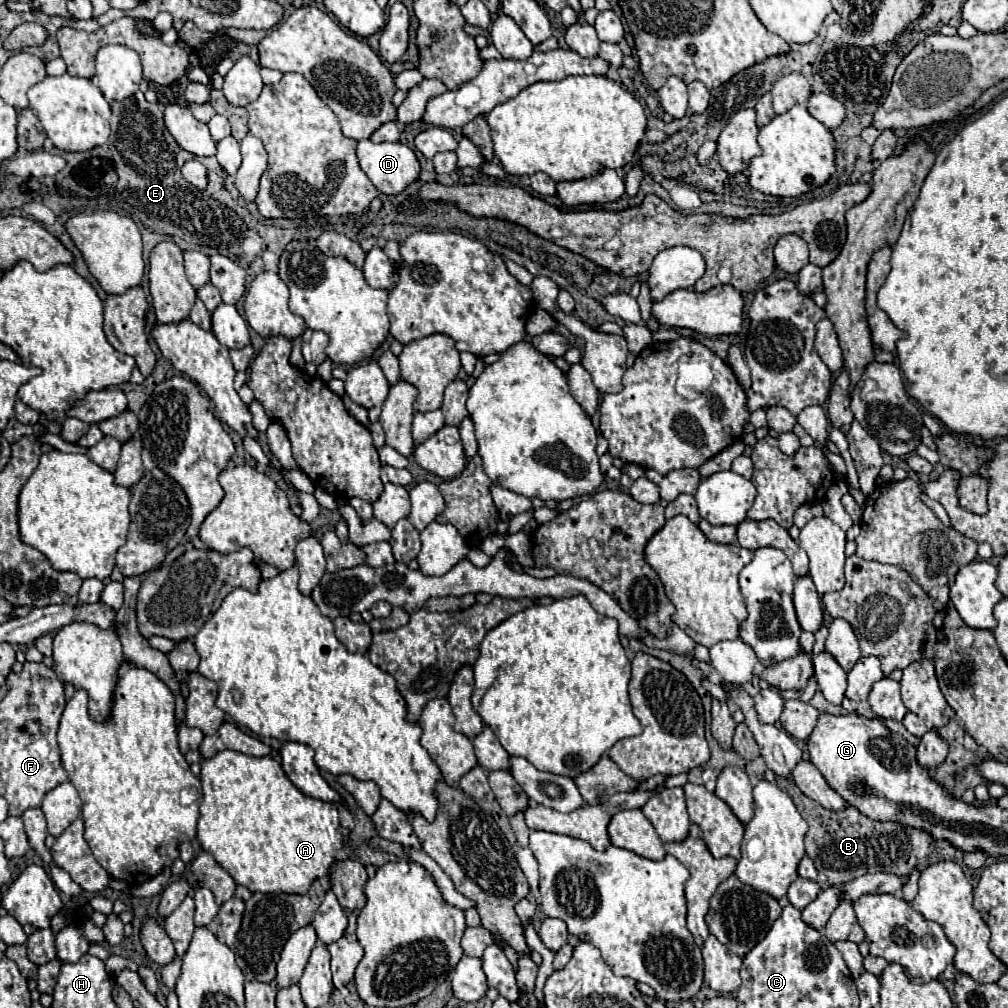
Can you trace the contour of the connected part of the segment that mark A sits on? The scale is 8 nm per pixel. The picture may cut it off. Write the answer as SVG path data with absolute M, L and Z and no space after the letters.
M224 750L218 752L214 758L208 758L202 762L202 790L204 790L204 802L200 804L200 820L198 820L198 842L206 852L212 852L212 856L216 858L216 862L230 872L230 876L236 880L236 884L246 886L250 892L264 892L264 894L306 894L308 888L312 886L314 880L330 874L332 864L336 862L336 852L342 848L342 834L340 834L340 816L338 816L338 808L332 802L324 802L312 796L306 796L304 792L300 792L284 774L282 766L278 760L264 756L264 758L254 758L254 756L246 756L242 752L236 750Z

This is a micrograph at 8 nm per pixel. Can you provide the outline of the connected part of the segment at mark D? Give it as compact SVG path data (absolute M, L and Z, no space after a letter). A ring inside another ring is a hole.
M360 140L356 156L360 160L360 168L384 194L398 194L418 180L420 164L416 154L400 142L374 144L370 140Z

